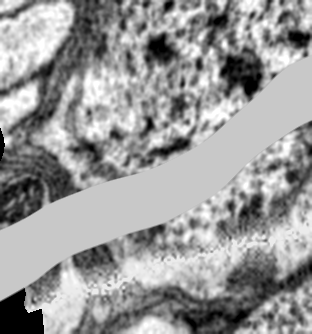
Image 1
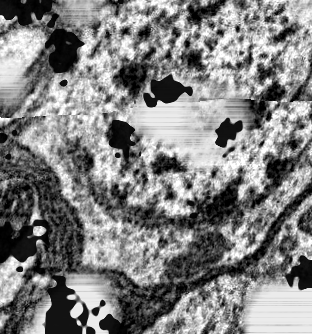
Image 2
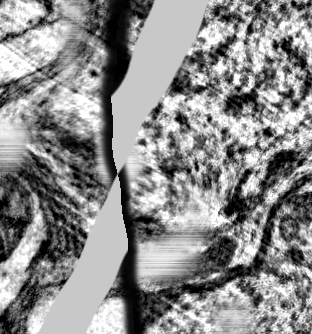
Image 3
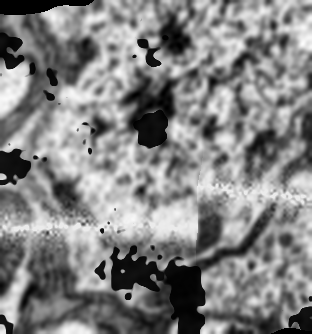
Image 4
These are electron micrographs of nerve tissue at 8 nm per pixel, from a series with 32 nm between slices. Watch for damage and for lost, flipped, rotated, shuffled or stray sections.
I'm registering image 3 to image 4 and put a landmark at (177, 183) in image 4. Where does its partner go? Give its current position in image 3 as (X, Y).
(207, 166)

